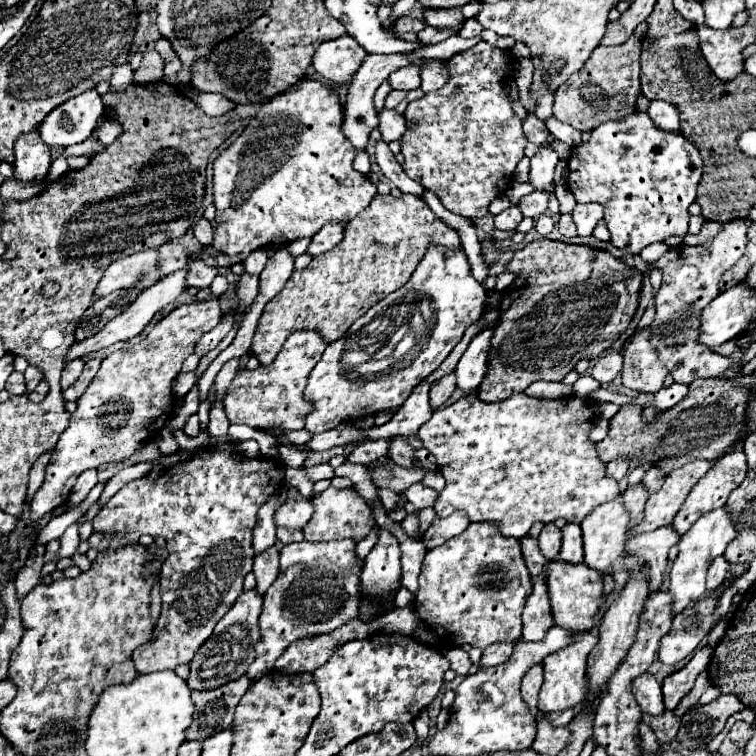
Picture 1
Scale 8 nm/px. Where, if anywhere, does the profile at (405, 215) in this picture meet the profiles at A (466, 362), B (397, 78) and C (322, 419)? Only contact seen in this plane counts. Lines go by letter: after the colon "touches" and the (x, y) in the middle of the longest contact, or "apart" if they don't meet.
A: apart
B: apart
C: touches (396, 289)

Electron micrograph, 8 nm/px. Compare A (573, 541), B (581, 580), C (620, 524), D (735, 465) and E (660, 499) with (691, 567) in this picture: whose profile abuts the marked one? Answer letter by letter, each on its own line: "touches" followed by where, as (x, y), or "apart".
A: apart
B: apart
C: apart
D: touches (701, 516)
E: apart

